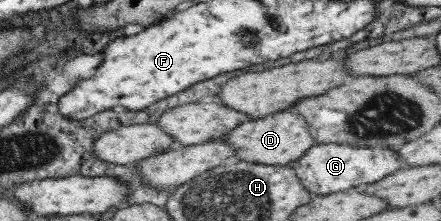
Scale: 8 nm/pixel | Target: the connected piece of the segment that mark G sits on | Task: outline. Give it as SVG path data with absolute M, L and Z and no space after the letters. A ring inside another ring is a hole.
M321 143L309 147L301 157L289 162L299 179L299 183L311 196L329 195L349 188L361 188L366 184L382 180L401 167L395 155L397 149L371 149L371 147L351 147L343 143Z

